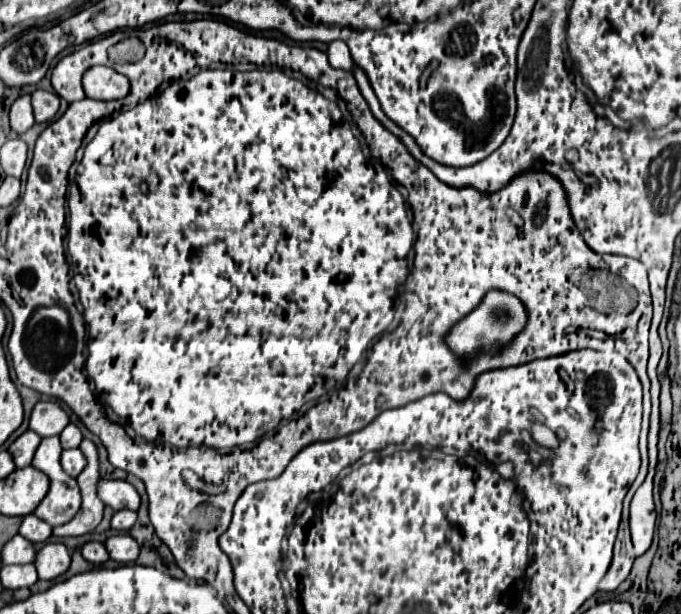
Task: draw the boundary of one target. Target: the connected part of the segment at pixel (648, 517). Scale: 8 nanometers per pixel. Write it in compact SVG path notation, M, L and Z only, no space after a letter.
M653 467L643 481L643 485L637 489L631 501L631 517L629 517L629 529L631 529L631 541L637 555L643 555L653 541L655 531L655 507L653 507Z

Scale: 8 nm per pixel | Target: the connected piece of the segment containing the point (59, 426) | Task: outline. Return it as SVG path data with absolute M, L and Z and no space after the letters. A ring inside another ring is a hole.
M39 401L31 411L29 429L33 429L41 437L51 437L51 435L59 435L67 423L69 423L69 417L59 403Z

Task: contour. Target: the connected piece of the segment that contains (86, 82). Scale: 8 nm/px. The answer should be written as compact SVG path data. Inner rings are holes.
M95 65L83 73L83 89L91 99L121 99L129 93L129 79L111 67Z

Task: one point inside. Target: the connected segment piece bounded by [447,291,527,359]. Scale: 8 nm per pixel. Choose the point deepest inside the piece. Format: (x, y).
(500, 316)

